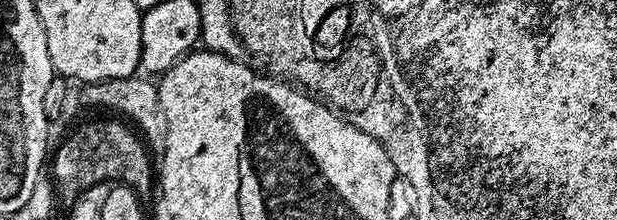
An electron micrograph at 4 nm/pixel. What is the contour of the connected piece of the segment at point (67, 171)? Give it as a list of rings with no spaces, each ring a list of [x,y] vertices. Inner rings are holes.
[[[99,117],[103,118],[83,122],[75,131],[72,129],[53,151],[49,174],[54,181],[54,193],[60,199],[63,197],[64,203],[70,204],[78,200],[81,192],[93,188],[93,184],[110,182],[129,187],[140,200],[148,200],[154,194],[156,197],[157,170],[154,165],[151,167],[153,158],[142,137],[118,117]]]

